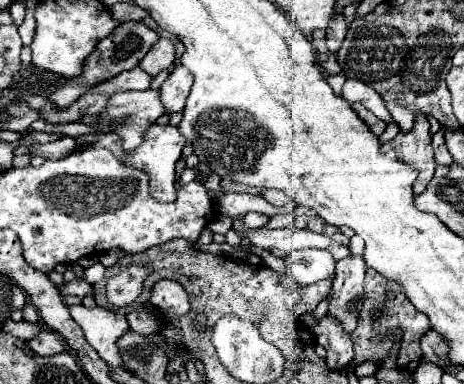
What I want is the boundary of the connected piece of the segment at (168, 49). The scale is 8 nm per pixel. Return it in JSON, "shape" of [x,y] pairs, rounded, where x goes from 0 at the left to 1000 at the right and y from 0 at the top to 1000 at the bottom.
{"shape":[[[343,99],[338,115],[330,115],[330,125],[304,156],[304,177],[313,177],[313,188],[325,188],[325,198],[338,198],[347,182],[369,177],[373,161],[377,161],[377,115],[364,99]]]}

